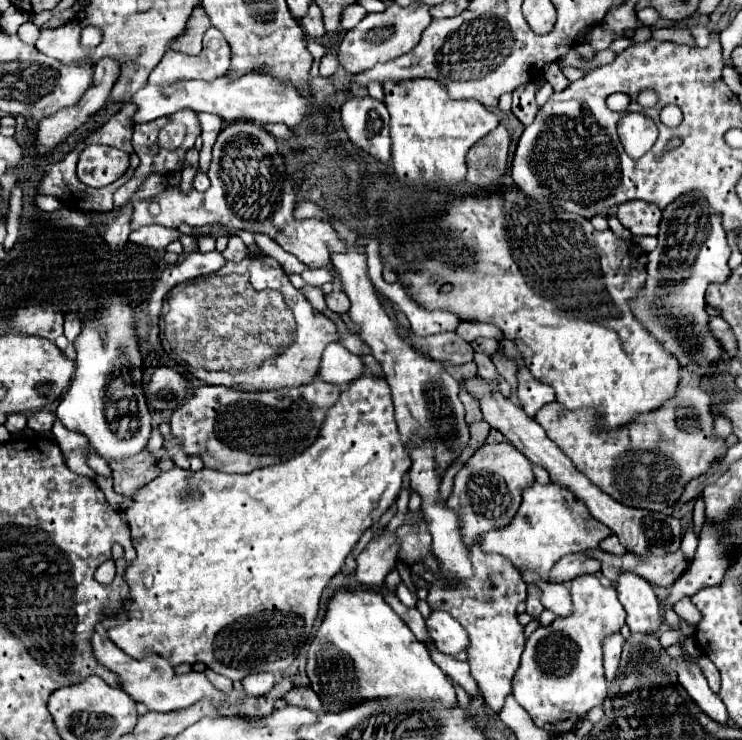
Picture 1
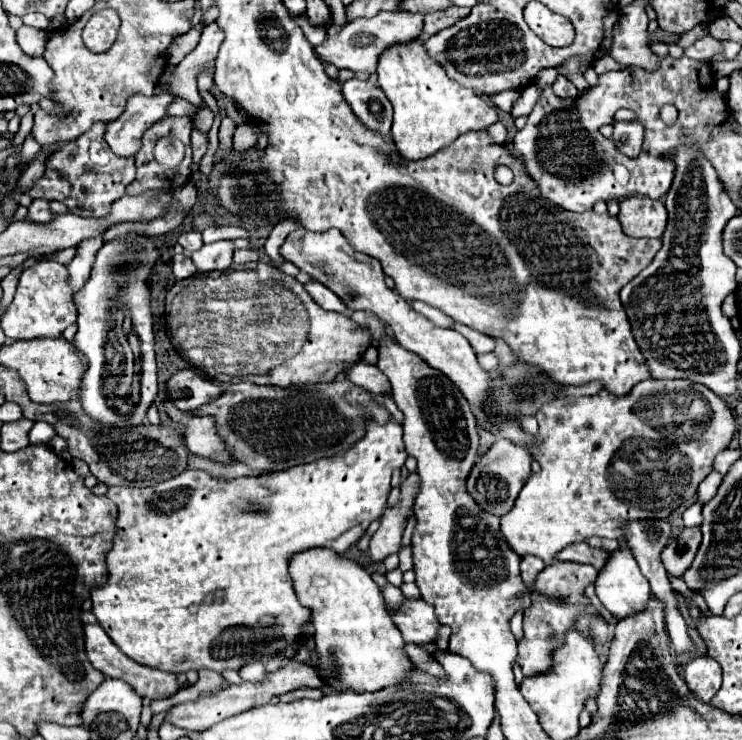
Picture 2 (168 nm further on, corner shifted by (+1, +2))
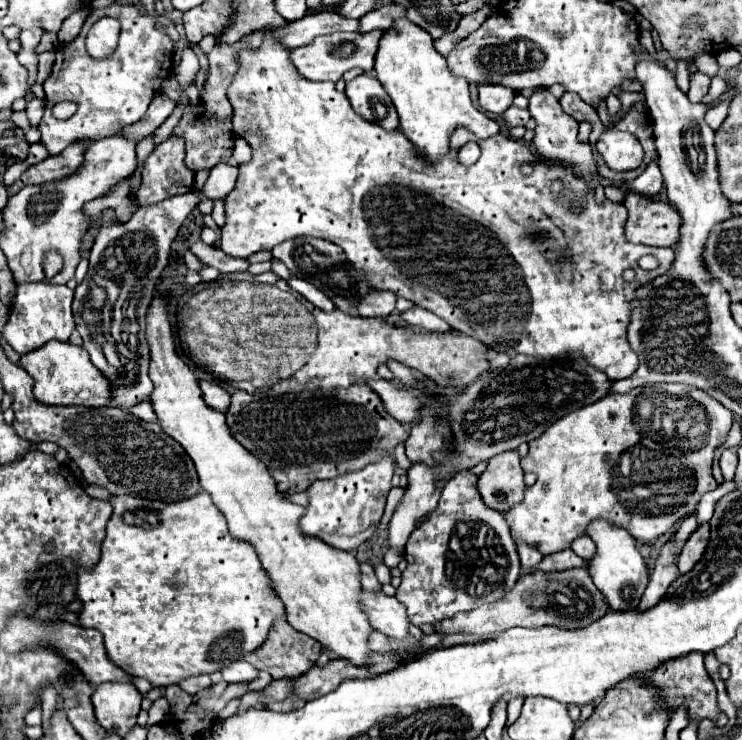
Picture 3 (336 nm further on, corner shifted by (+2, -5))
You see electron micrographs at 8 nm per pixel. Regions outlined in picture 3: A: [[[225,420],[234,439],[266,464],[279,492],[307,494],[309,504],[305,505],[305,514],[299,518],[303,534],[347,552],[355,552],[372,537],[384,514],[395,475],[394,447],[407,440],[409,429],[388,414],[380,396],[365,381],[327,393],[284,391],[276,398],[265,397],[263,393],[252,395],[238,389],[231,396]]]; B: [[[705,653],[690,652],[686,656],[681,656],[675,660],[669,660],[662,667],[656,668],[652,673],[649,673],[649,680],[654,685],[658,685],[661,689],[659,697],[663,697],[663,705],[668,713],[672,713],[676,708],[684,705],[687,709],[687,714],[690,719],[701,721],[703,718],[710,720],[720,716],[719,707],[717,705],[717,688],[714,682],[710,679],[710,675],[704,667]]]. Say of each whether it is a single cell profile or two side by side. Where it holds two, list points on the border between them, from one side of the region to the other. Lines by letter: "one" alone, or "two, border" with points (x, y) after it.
A: two, border (392, 455), (386, 452), (377, 461), (360, 469), (316, 479), (305, 491)
B: one

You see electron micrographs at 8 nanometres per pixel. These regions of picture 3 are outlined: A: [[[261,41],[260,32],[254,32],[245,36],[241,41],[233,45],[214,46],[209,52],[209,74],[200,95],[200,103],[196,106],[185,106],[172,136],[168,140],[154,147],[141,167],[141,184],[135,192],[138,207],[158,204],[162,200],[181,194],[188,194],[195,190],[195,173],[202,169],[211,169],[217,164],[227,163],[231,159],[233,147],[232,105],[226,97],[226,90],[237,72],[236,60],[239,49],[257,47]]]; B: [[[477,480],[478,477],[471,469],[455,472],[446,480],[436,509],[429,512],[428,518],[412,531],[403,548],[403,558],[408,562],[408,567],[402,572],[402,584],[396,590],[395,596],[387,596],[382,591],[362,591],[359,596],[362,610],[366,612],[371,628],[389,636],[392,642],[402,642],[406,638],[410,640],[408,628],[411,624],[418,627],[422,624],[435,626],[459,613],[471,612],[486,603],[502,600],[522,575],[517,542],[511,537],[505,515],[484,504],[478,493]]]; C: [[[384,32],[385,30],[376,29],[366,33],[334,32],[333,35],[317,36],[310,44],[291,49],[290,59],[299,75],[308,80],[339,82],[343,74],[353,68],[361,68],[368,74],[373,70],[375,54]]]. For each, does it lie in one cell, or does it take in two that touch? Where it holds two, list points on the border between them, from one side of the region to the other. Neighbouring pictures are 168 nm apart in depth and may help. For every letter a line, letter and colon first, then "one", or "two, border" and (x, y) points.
A: two, border (172, 133), (184, 140), (184, 162), (194, 173)
B: two, border (395, 596), (403, 605), (411, 623)
C: one

